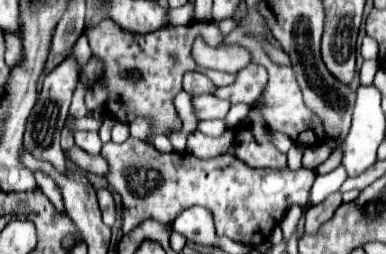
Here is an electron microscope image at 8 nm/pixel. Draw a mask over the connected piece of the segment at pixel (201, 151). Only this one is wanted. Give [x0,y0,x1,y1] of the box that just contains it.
[187,133,233,157]

